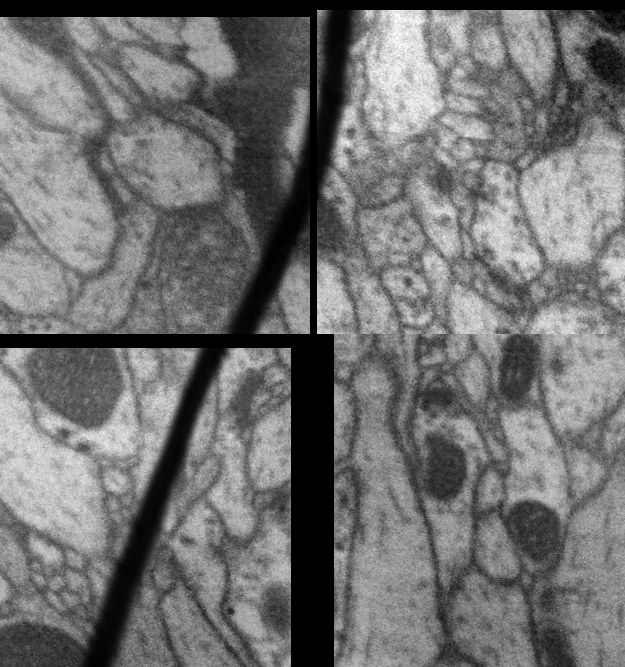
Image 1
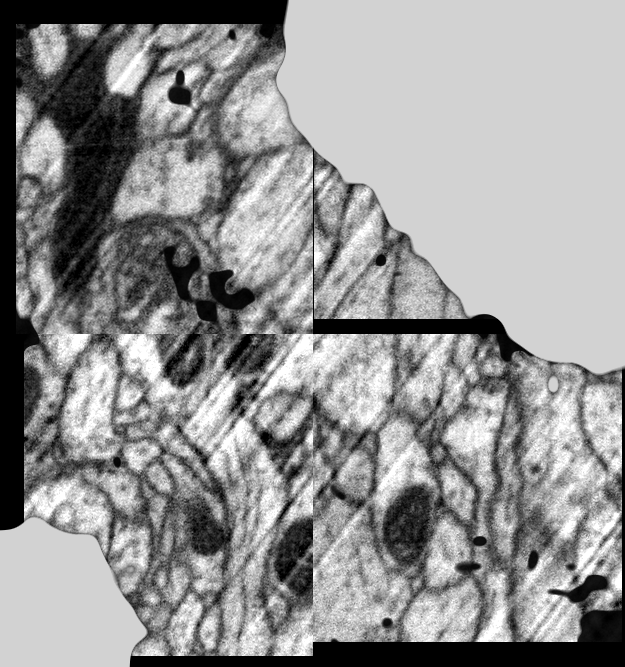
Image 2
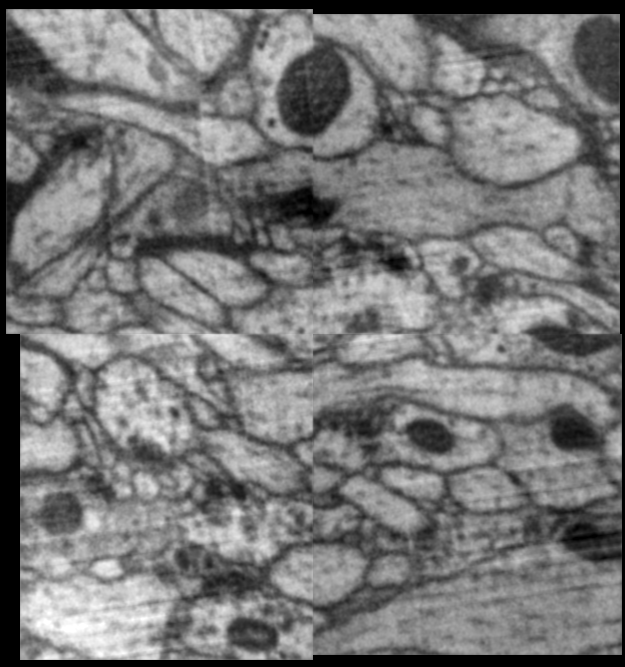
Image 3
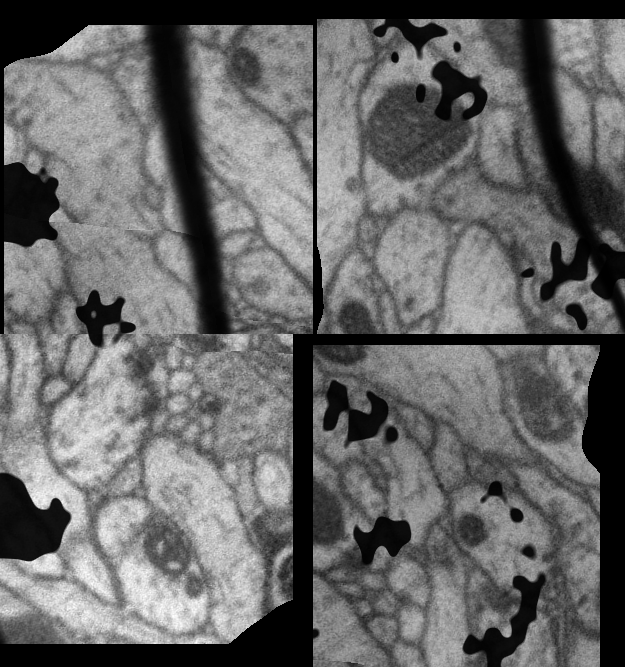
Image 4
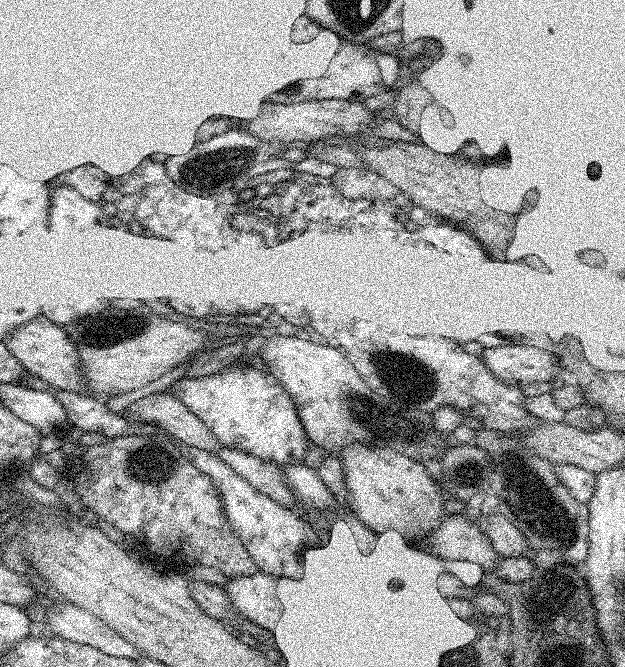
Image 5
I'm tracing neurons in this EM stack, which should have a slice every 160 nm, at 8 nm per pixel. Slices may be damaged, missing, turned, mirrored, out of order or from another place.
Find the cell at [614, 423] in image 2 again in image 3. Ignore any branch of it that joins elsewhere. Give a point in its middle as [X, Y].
[377, 340]

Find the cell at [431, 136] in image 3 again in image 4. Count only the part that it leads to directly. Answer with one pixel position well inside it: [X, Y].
[67, 320]

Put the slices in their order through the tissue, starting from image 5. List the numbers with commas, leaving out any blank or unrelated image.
5, 3, 4, 1, 2

